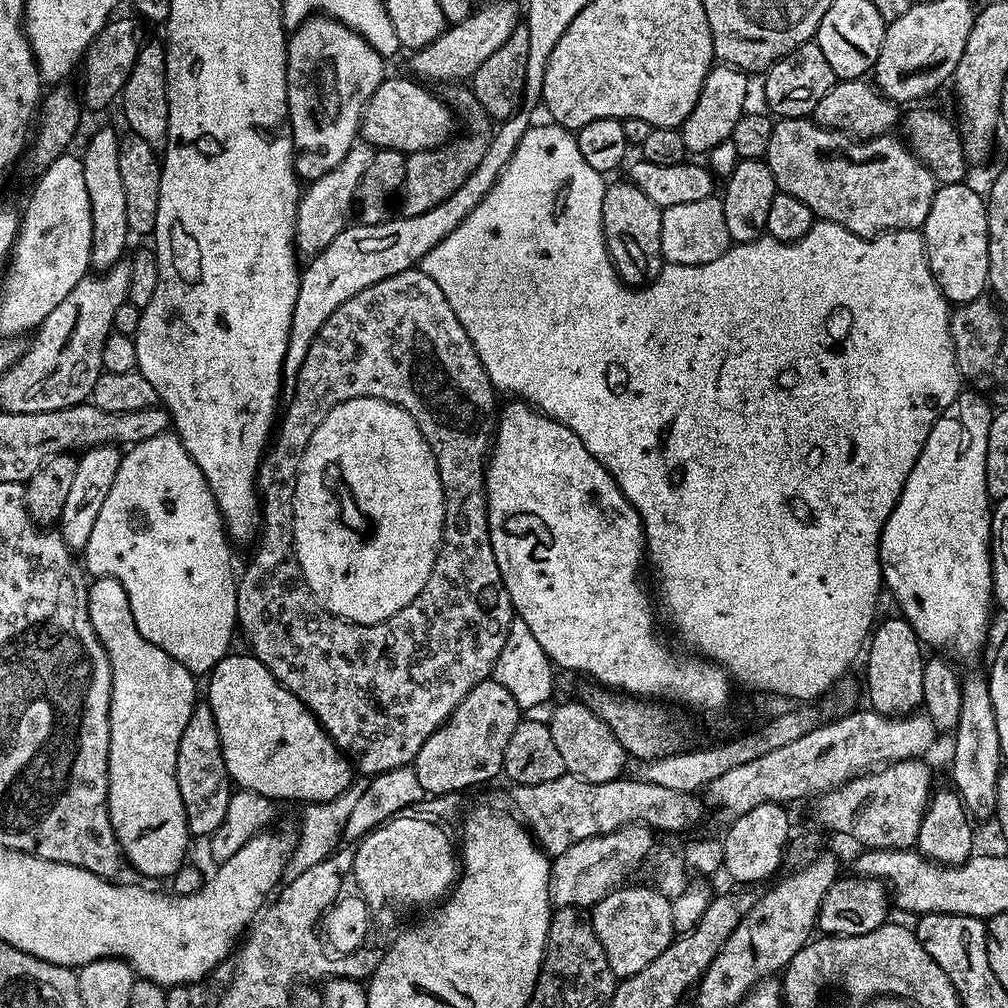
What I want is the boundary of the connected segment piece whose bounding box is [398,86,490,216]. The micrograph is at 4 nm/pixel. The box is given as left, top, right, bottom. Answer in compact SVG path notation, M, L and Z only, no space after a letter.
M464 86L457 88L460 89L456 92L455 111L458 113L459 119L461 116L472 129L465 136L458 137L459 135L457 135L438 148L429 148L427 152L407 153L406 176L398 193L399 211L403 215L426 214L426 210L430 210L434 206L438 206L438 202L450 198L450 194L454 194L454 190L458 190L458 186L462 186L462 182L466 182L466 178L470 178L474 166L478 166L478 162L482 162L482 154L486 154L486 146L490 139L488 128L490 117L484 107L476 101L476 95L472 91Z

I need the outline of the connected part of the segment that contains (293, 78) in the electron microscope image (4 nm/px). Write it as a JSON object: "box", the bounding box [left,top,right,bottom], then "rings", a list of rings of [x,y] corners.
{"box":[286,14,386,166],"rings":[[[313,14],[304,23],[291,29],[286,66],[288,121],[292,127],[292,143],[299,151],[301,148],[304,152],[313,152],[320,156],[324,166],[331,166],[344,157],[352,144],[357,143],[364,106],[386,78],[380,50],[377,45],[369,44],[365,36],[350,30],[340,20],[333,20],[331,16],[323,14]]]}

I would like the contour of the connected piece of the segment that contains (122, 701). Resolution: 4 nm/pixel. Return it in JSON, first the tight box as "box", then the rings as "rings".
{"box":[88,576,197,878],"rings":[[[109,576],[95,577],[88,585],[88,613],[98,634],[98,642],[106,650],[106,658],[112,671],[110,690],[110,752],[108,754],[108,813],[116,840],[120,843],[123,859],[128,860],[144,876],[171,878],[185,864],[190,833],[186,822],[186,810],[182,794],[178,790],[176,763],[178,742],[182,742],[182,730],[190,722],[190,714],[196,708],[197,677],[182,662],[170,658],[166,650],[146,642],[134,626],[134,614],[122,590],[122,582]]]}

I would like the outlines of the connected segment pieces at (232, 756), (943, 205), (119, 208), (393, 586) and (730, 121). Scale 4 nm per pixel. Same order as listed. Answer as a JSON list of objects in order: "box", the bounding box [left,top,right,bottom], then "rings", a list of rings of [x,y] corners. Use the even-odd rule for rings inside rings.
[{"box":[206,654,354,802],"rings":[[[251,654],[223,656],[213,666],[208,680],[206,703],[214,714],[222,758],[226,762],[229,781],[237,789],[252,791],[273,802],[280,800],[325,801],[337,798],[351,786],[354,768],[347,756],[337,748],[318,722],[318,718],[290,690],[286,690]]]},{"box":[922,182,988,306],"rings":[[[968,182],[940,184],[930,214],[926,214],[922,235],[924,249],[928,252],[928,265],[949,305],[959,306],[981,299],[988,288],[988,206],[985,197],[981,193],[979,196]]]},{"box":[82,128,130,270],"rings":[[[100,128],[88,140],[82,151],[82,175],[86,178],[86,194],[90,194],[92,219],[92,262],[96,270],[112,268],[121,263],[124,247],[130,241],[126,222],[126,193],[122,187],[122,173],[118,171],[118,142],[120,136],[112,128]]]},{"box":[292,396,446,624],"rings":[[[363,396],[335,404],[324,415],[307,446],[300,453],[296,484],[302,484],[304,478],[304,484],[308,486],[308,472],[324,472],[324,468],[330,470],[330,476],[334,480],[346,480],[340,486],[336,484],[336,494],[342,500],[342,514],[348,514],[348,528],[350,524],[352,528],[360,528],[360,532],[364,532],[370,542],[362,550],[360,538],[356,538],[354,532],[346,530],[346,526],[340,526],[338,522],[326,522],[324,528],[332,528],[328,534],[314,532],[312,536],[316,538],[308,538],[308,526],[304,526],[300,506],[292,506],[296,512],[296,540],[300,540],[300,552],[308,552],[308,556],[300,556],[300,560],[304,560],[304,572],[308,572],[308,580],[312,580],[314,598],[327,612],[347,620],[349,624],[381,624],[383,620],[389,620],[394,614],[398,614],[398,610],[410,606],[410,602],[418,598],[422,586],[426,586],[436,565],[440,542],[444,539],[446,484],[442,479],[441,465],[440,468],[436,465],[436,456],[432,453],[433,445],[430,440],[428,445],[424,435],[425,429],[420,428],[418,422],[414,422],[414,418],[410,418],[410,414],[402,410],[402,406],[391,404],[382,398]],[[390,512],[398,512],[398,542],[396,538],[392,540],[394,520],[390,518]]]},{"box":[680,63,749,153],"rings":[[[717,63],[706,74],[702,82],[702,90],[698,94],[698,102],[694,102],[694,110],[680,125],[682,142],[686,142],[689,153],[712,152],[719,144],[727,145],[734,134],[734,125],[746,110],[744,104],[748,100],[749,73],[743,68],[733,68],[731,64]]]}]

